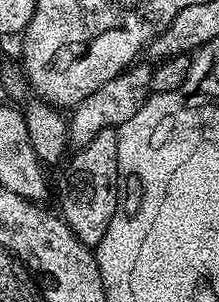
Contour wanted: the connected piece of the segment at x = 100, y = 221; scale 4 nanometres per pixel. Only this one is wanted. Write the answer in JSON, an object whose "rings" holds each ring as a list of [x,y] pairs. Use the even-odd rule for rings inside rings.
{"rings":[[[106,128],[97,133],[88,144],[82,145],[75,157],[70,157],[71,165],[67,168],[67,181],[63,184],[63,212],[61,219],[79,241],[94,246],[105,238],[109,222],[119,205],[121,185],[117,166],[117,142],[119,133],[116,129]]]}

